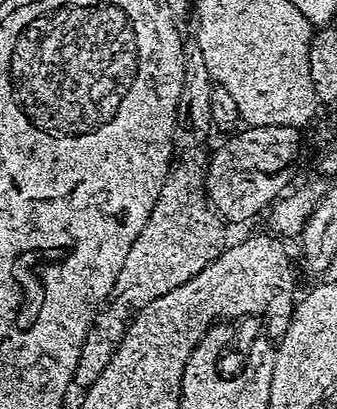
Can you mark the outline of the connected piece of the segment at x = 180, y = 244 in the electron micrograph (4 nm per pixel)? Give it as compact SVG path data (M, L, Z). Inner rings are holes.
M195 40L185 42L185 75L183 76L183 92L179 92L179 100L177 101L177 119L173 125L173 156L169 159L169 171L163 180L163 188L159 192L159 196L155 200L155 208L151 208L147 224L143 224L143 232L139 232L139 236L135 236L135 244L131 244L131 252L127 252L127 260L123 260L123 268L119 272L119 276L115 276L115 284L111 284L111 292L107 292L107 296L97 306L97 311L93 313L93 319L89 322L87 332L83 336L83 344L79 352L78 364L73 373L73 386L79 388L87 388L91 384L95 384L95 380L99 380L99 376L103 373L103 368L107 368L107 364L111 364L111 356L115 356L115 352L121 343L121 335L132 319L133 315L138 314L147 304L151 304L151 300L159 300L159 296L163 296L166 292L171 292L175 288L179 288L179 284L187 284L187 280L191 280L191 276L195 276L198 272L203 272L203 268L207 268L207 264L211 264L211 260L218 258L224 252L227 239L225 239L226 223L223 221L217 209L212 206L209 201L209 193L205 191L205 172L209 169L209 156L211 153L210 147L205 147L209 142L209 132L214 129L211 118L211 92L214 83L211 81L207 72L207 64L203 64L203 52L199 52L199 44Z

